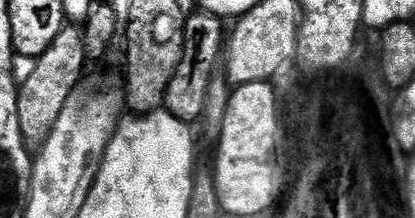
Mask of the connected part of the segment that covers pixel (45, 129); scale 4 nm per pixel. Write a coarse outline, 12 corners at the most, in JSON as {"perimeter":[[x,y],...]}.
{"perimeter":[[65,27],[19,85],[28,150],[42,148],[84,76],[83,35]]}

